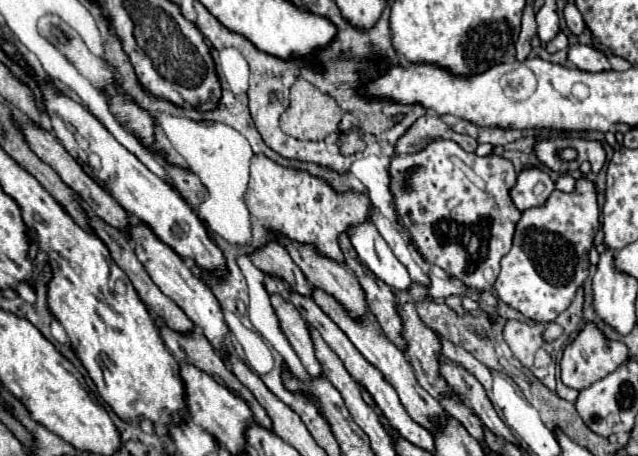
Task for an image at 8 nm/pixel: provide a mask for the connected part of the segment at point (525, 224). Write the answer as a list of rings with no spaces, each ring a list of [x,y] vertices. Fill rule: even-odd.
[[[585,178],[577,180],[575,192],[565,194],[555,190],[543,206],[525,210],[517,224],[513,248],[503,256],[501,274],[493,284],[497,296],[533,322],[555,320],[589,276],[587,254],[597,228],[599,206],[595,186]]]

